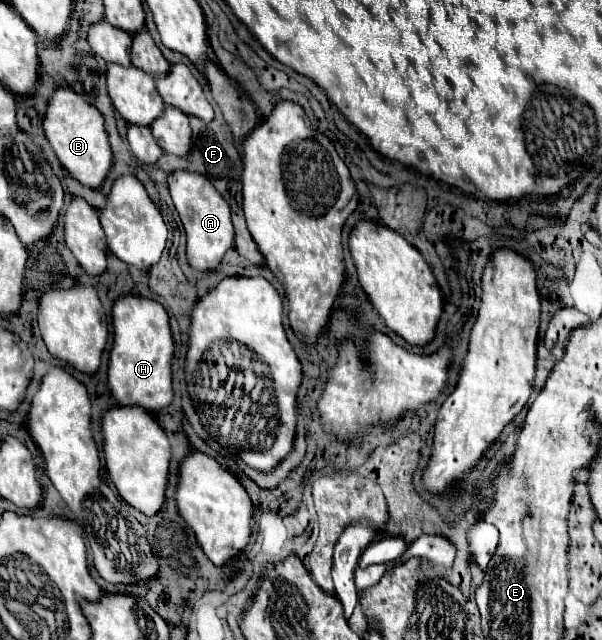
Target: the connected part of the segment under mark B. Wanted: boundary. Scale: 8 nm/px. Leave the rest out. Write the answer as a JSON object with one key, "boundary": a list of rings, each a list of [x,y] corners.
{"boundary":[[[57,88],[47,106],[47,114],[43,118],[43,130],[59,162],[75,180],[93,190],[103,184],[103,180],[109,174],[113,154],[103,128],[101,112],[93,110],[93,106],[81,100],[79,94],[73,92],[71,88]]]}

